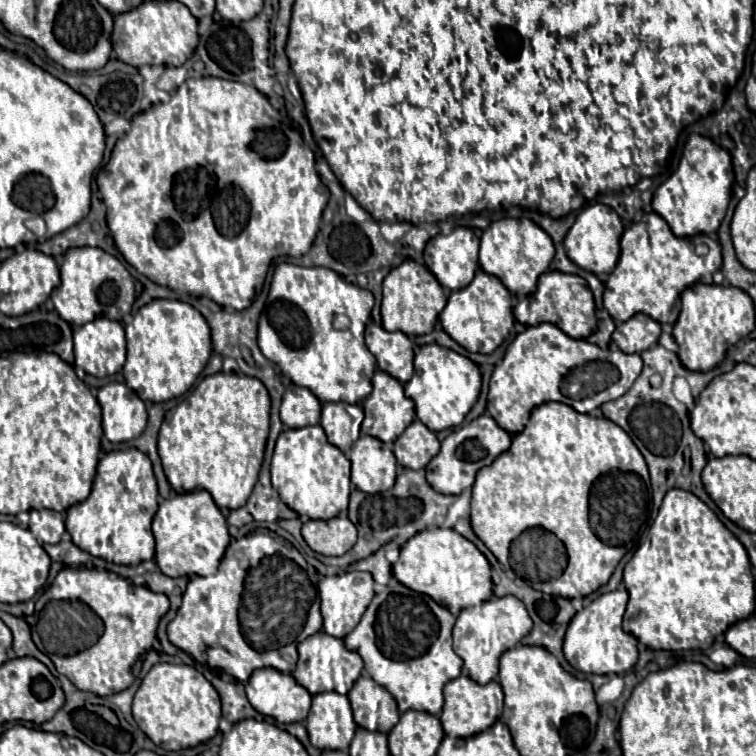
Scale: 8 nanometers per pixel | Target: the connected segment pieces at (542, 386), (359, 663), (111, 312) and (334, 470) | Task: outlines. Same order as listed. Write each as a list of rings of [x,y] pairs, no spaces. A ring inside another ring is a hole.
[[[540,323],[534,327],[528,327],[522,331],[506,349],[504,359],[496,365],[492,379],[490,379],[490,391],[488,391],[488,413],[498,421],[502,429],[508,433],[520,433],[524,425],[528,423],[528,415],[536,405],[542,405],[546,401],[562,401],[570,407],[574,407],[578,413],[590,413],[592,409],[600,407],[606,401],[614,401],[622,397],[636,377],[642,371],[642,359],[640,355],[628,355],[624,351],[608,351],[600,349],[594,343],[588,343],[586,339],[572,339],[568,337],[560,327],[552,323]],[[586,361],[610,361],[618,367],[622,373],[618,383],[606,389],[606,395],[594,395],[586,401],[574,401],[570,397],[564,397],[560,393],[560,379],[568,373],[568,369],[584,365]]]
[[[318,631],[318,633],[306,637],[298,645],[298,655],[300,655],[298,667],[292,675],[302,687],[308,689],[310,695],[318,695],[318,693],[326,693],[326,691],[336,691],[336,693],[346,695],[364,669],[364,661],[356,651],[346,649],[342,639],[336,639],[324,631]]]
[[[72,247],[60,267],[62,283],[50,295],[58,315],[70,325],[84,325],[96,317],[122,321],[134,303],[134,279],[128,269],[100,247]]]
[[[320,425],[284,429],[276,441],[270,465],[272,487],[280,499],[308,519],[332,519],[348,509],[351,494],[350,459],[332,443],[328,443]]]

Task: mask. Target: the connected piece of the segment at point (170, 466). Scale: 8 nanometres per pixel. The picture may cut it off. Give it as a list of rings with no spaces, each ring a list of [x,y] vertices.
[[[242,373],[204,377],[196,389],[164,417],[158,453],[176,493],[204,489],[220,509],[238,509],[248,501],[264,459],[270,395],[256,379]]]

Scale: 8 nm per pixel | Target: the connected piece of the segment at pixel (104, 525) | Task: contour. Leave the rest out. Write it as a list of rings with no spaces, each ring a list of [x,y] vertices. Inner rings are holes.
[[[136,447],[112,451],[98,461],[90,497],[66,511],[66,531],[80,549],[94,557],[122,565],[136,565],[136,561],[154,557],[152,519],[156,509],[158,485],[148,455]]]

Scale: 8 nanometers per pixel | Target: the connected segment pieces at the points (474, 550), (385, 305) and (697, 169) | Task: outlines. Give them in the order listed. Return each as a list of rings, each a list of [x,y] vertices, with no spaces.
[[[426,529],[402,545],[398,561],[392,565],[394,577],[412,591],[430,595],[452,615],[468,605],[478,605],[492,597],[490,563],[484,553],[454,529]]]
[[[406,259],[402,265],[394,267],[384,283],[382,283],[384,299],[382,299],[382,327],[386,331],[402,331],[406,335],[424,335],[430,333],[440,311],[446,305],[446,295],[442,291],[442,285],[438,279],[426,269],[426,265],[420,265],[412,259]]]
[[[692,133],[684,145],[676,173],[664,181],[652,199],[652,209],[666,219],[672,233],[678,237],[692,237],[698,233],[714,233],[726,215],[730,203],[730,189],[734,183],[732,157],[712,139]]]

